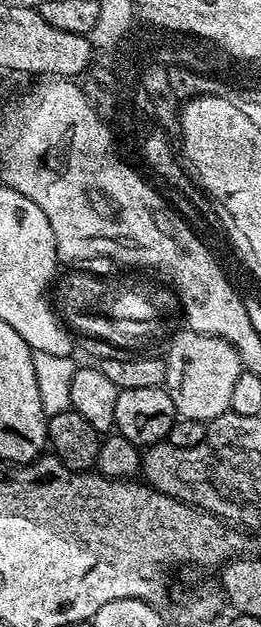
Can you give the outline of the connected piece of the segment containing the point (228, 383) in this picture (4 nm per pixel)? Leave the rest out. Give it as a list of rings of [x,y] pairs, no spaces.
[[[182,329],[165,354],[167,379],[164,387],[174,401],[177,414],[182,418],[210,422],[231,410],[231,394],[244,371],[240,356],[230,343],[220,337],[202,336]]]

